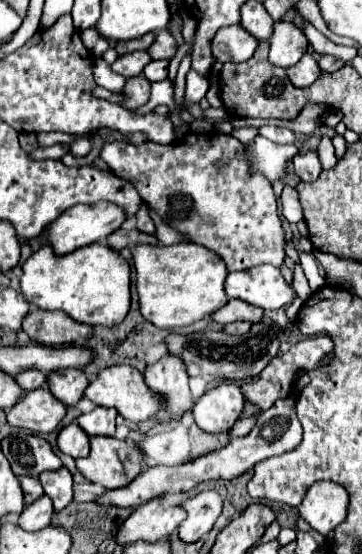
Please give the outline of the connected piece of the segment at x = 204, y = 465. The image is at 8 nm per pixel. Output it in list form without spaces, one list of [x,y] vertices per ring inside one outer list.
[[[289,396],[289,398],[277,400],[269,410],[261,412],[257,422],[255,422],[255,428],[245,438],[233,438],[233,440],[229,440],[229,444],[225,448],[209,452],[201,458],[195,458],[193,462],[185,462],[185,464],[179,464],[179,466],[149,468],[143,474],[139,474],[139,478],[135,478],[129,486],[107,490],[101,496],[97,496],[95,502],[101,504],[101,506],[137,508],[137,506],[141,506],[141,504],[157,498],[157,496],[169,494],[169,492],[189,492],[193,486],[197,486],[199,482],[205,482],[205,480],[237,478],[265,458],[281,456],[285,452],[295,450],[295,446],[299,446],[301,438],[303,438],[303,430],[301,430],[297,412],[295,412],[295,398]]]

